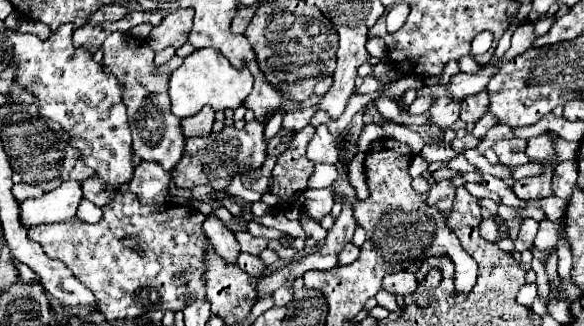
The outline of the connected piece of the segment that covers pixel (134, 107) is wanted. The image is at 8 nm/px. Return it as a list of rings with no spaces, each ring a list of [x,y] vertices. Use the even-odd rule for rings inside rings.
[[[121,31],[111,33],[103,41],[101,49],[105,55],[103,65],[107,67],[109,73],[115,73],[115,77],[119,77],[125,87],[123,101],[127,105],[129,129],[131,129],[131,137],[133,137],[135,155],[143,161],[157,161],[157,163],[161,163],[161,167],[165,171],[171,171],[177,165],[179,155],[183,153],[185,137],[181,133],[181,119],[171,113],[171,101],[167,95],[167,87],[169,87],[171,73],[183,63],[183,59],[175,55],[165,65],[157,67],[153,63],[155,51],[147,45],[147,41],[135,39],[133,35],[121,33]]]

